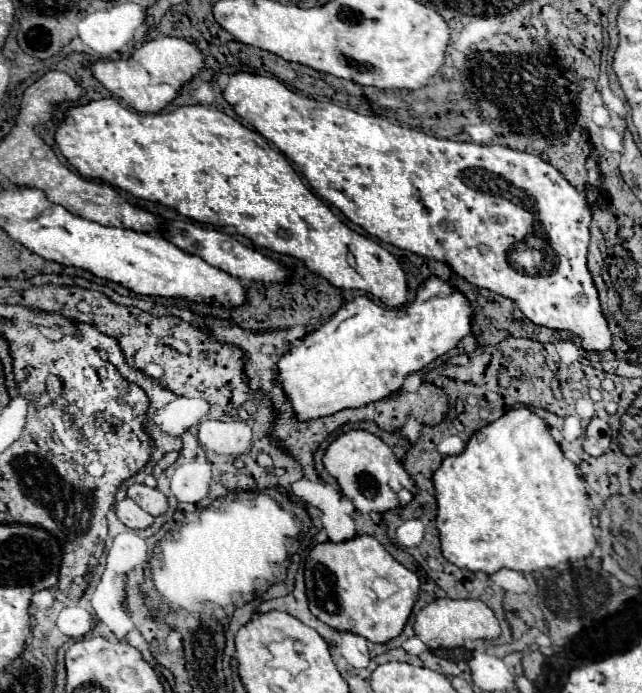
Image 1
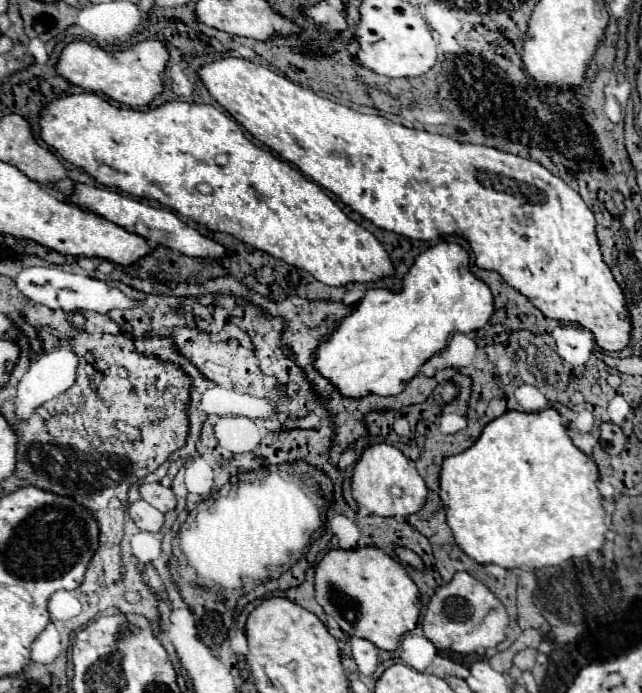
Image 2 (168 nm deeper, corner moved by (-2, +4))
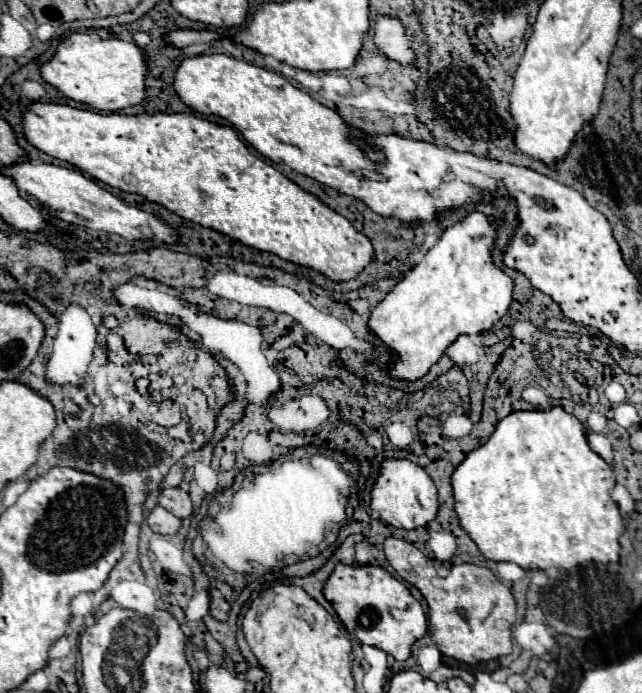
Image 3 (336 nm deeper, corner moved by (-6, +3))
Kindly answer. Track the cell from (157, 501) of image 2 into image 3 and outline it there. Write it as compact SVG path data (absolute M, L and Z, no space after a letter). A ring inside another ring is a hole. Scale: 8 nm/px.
M160 489L158 505L168 509L172 515L176 515L180 519L184 519L192 513L190 497L188 497L188 493L184 493L180 489Z

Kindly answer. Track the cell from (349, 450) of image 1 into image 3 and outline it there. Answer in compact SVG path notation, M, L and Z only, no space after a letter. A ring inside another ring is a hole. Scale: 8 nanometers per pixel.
M384 459L380 465L380 475L372 487L370 507L378 511L380 519L392 527L400 529L416 529L424 527L428 521L436 517L438 497L436 487L424 467L414 465L408 459Z

